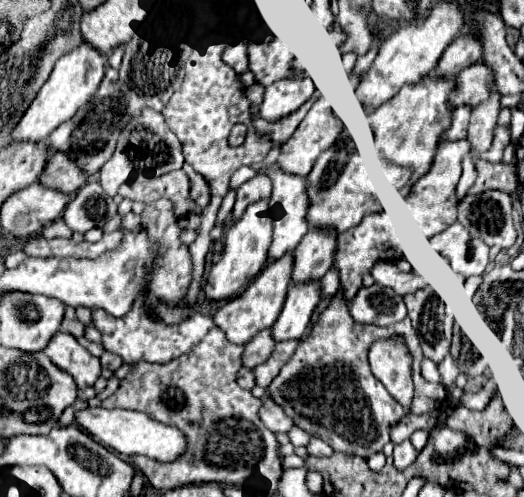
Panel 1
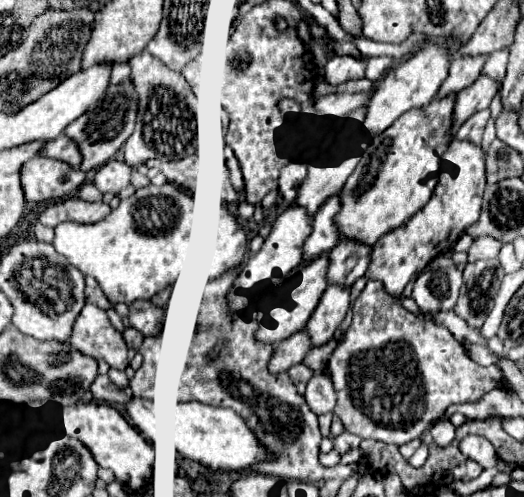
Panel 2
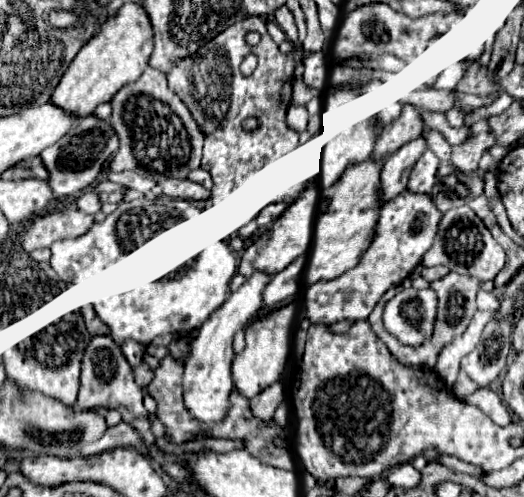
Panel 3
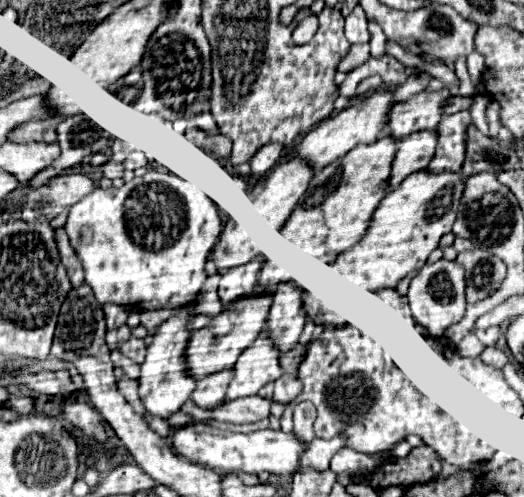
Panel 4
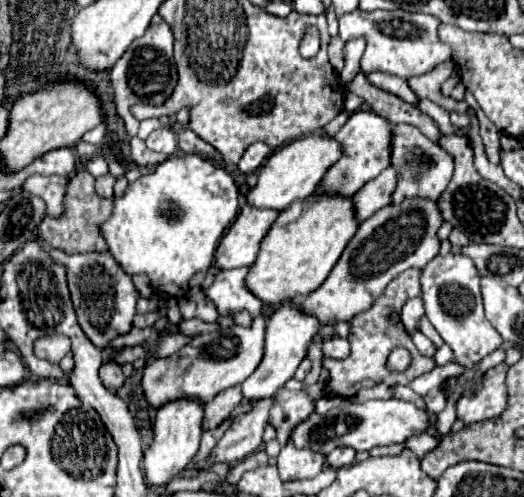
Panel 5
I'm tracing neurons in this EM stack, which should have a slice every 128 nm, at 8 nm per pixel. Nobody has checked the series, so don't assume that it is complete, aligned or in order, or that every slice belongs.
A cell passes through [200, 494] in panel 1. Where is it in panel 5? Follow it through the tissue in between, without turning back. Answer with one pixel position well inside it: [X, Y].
[294, 464]

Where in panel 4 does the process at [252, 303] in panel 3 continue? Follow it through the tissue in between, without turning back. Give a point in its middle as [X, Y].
[165, 384]

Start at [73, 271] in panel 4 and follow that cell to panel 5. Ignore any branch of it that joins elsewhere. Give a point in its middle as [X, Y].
[78, 232]

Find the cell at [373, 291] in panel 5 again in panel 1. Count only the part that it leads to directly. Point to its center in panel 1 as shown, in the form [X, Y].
[387, 236]

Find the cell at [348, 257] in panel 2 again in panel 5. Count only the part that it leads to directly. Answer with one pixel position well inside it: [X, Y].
[289, 331]

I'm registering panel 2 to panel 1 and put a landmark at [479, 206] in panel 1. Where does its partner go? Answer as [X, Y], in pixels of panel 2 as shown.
[503, 195]

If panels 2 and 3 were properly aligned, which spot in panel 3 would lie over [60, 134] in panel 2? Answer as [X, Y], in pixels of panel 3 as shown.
[44, 153]

